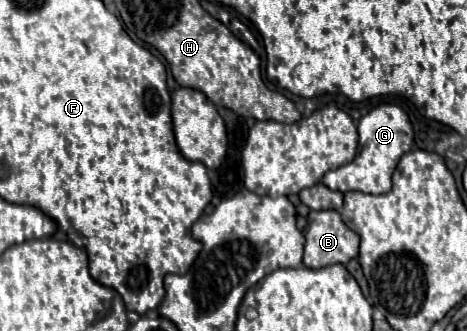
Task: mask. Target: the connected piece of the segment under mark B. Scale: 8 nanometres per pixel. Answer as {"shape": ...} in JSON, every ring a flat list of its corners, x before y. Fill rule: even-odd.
{"shape":[[336,210,310,212,306,226,304,266,324,268,330,264,348,264,358,258,360,236,350,230]]}

